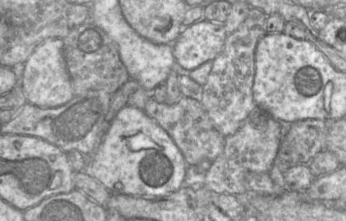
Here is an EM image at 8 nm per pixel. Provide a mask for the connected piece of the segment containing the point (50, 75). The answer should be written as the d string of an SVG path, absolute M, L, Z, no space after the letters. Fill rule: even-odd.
M51 38L39 44L24 63L21 87L27 103L40 108L62 106L75 96L63 53L63 40Z

